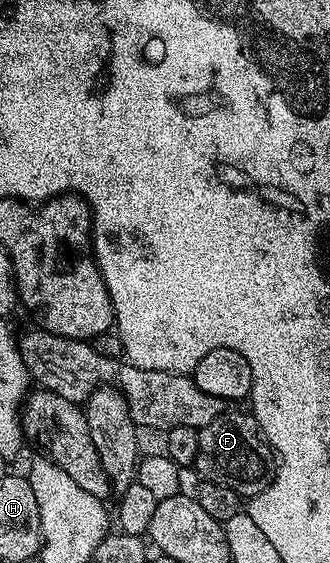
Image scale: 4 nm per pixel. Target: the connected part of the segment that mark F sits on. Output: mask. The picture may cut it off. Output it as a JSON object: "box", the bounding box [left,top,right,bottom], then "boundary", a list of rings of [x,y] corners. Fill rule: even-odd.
{"box":[193,411,276,499],"boundary":[[[227,411],[198,430],[200,451],[196,455],[193,468],[198,470],[202,481],[214,481],[227,485],[238,493],[239,498],[249,499],[264,492],[274,481],[276,458],[274,450],[266,443],[257,421],[249,412]]]}

